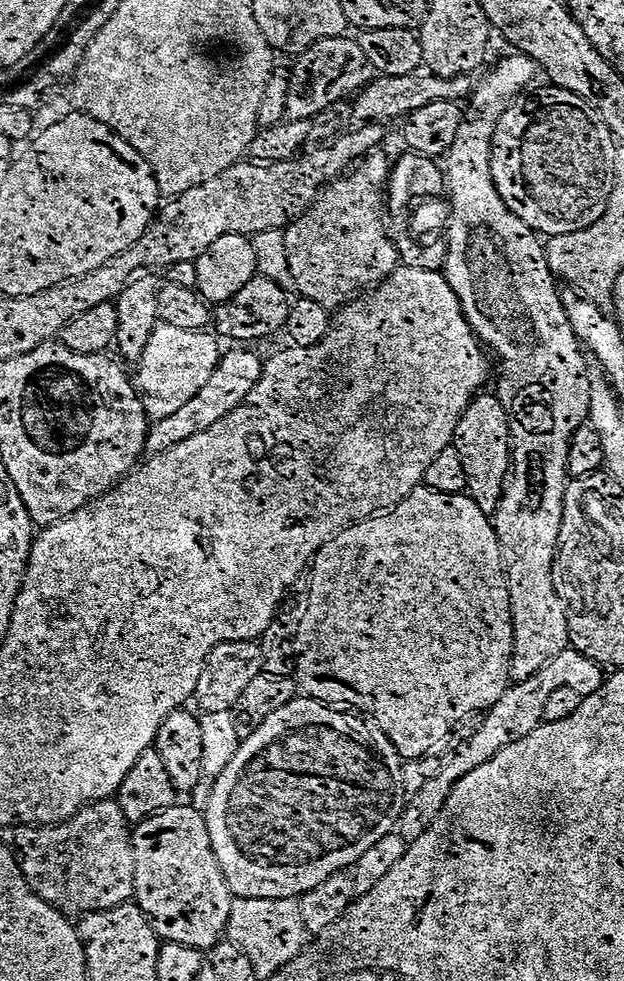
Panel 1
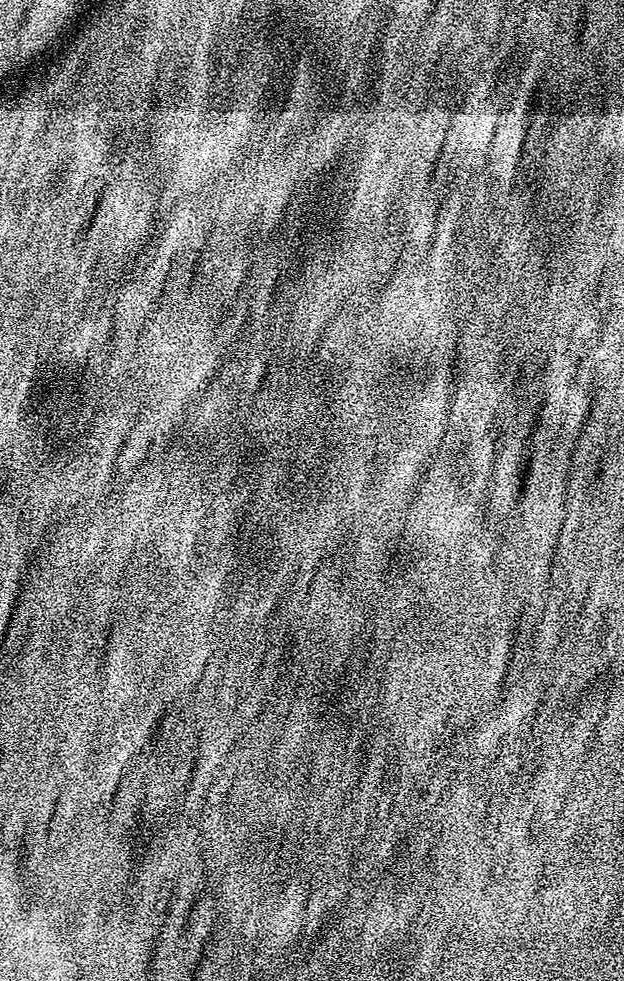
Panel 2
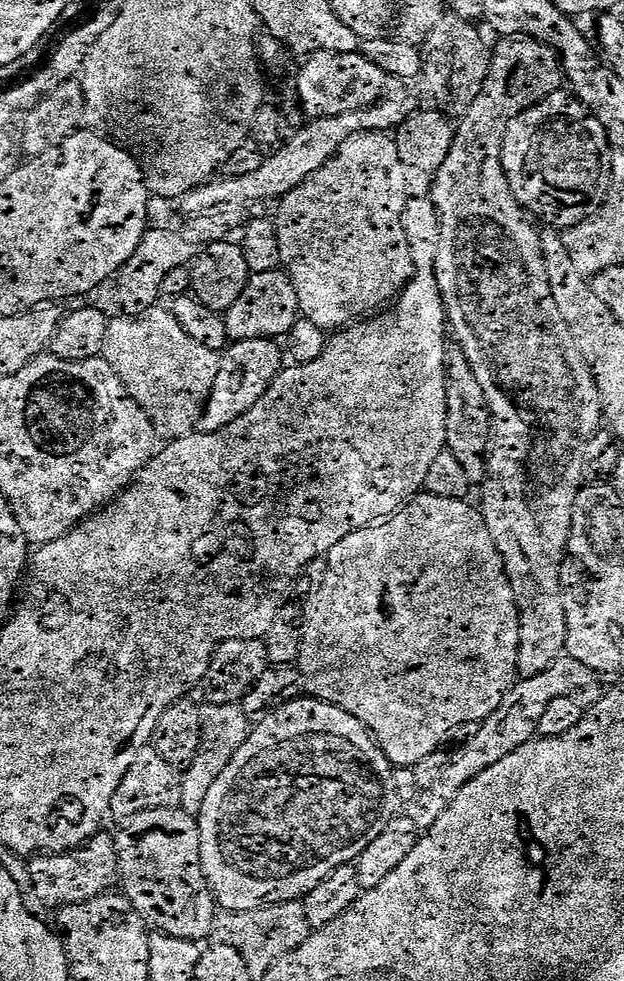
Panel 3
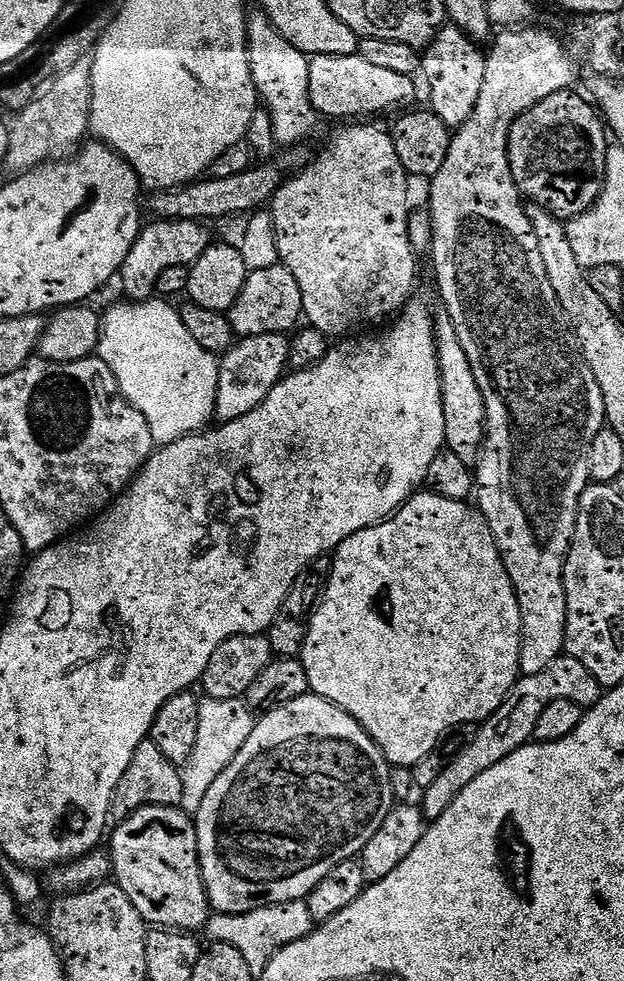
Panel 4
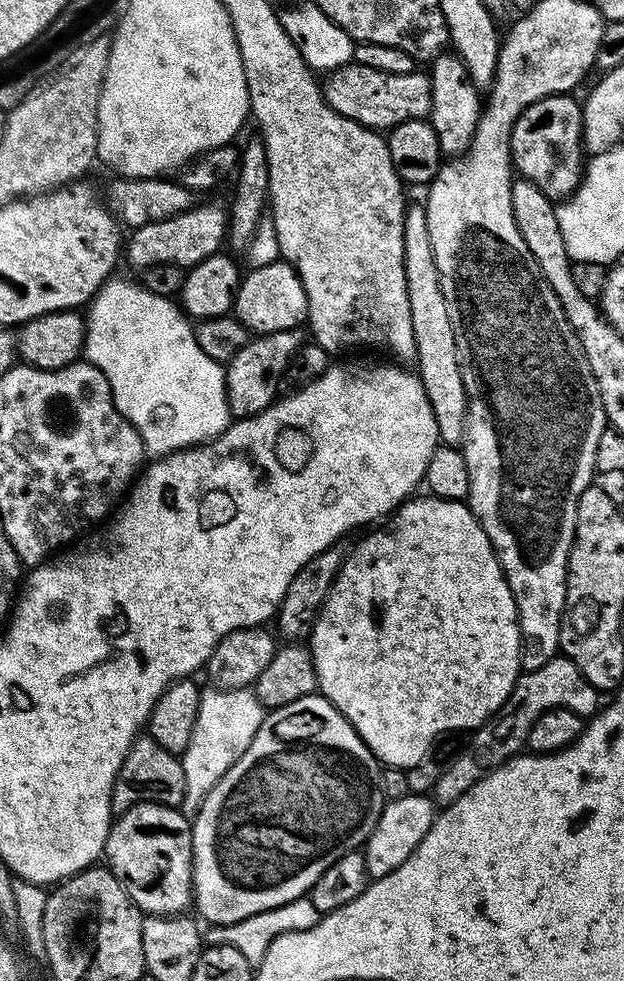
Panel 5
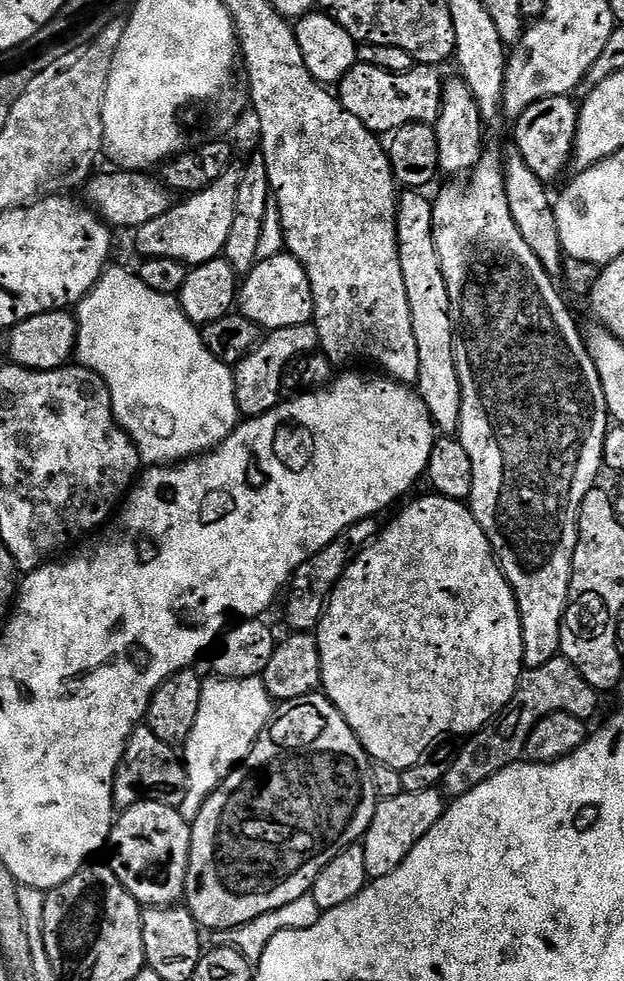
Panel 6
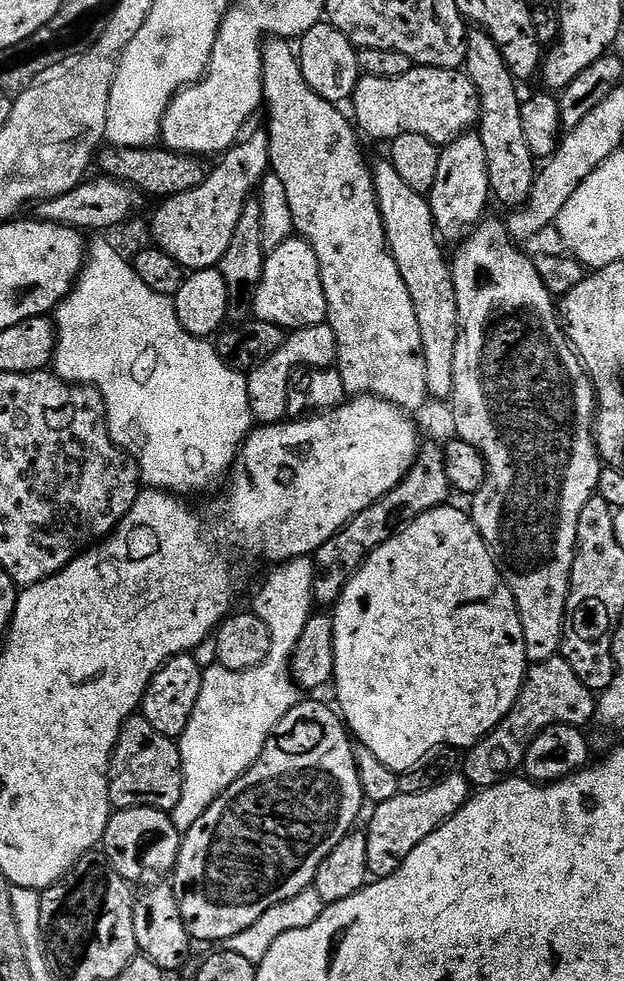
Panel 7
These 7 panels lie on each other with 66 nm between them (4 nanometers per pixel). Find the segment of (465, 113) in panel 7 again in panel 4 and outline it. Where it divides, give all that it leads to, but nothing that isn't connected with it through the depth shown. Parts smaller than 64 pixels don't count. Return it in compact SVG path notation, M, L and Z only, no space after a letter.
M360 55L312 56L310 66L310 102L321 117L333 116L336 120L352 118L376 118L379 112L391 108L403 109L416 96L416 80L406 74L394 74L383 66L374 66Z

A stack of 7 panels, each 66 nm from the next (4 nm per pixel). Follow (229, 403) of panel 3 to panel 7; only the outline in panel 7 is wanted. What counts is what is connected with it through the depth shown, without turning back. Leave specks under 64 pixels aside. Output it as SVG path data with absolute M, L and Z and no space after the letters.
M325 322L318 326L297 328L275 348L260 365L247 373L248 398L253 417L261 425L279 424L288 416L290 385L297 369L331 368L336 363L336 339L332 327Z

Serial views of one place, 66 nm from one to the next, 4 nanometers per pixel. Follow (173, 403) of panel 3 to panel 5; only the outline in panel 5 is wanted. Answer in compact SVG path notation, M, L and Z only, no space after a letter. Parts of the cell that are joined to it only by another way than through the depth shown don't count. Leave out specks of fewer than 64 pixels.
M113 278L101 288L86 312L83 355L87 363L106 374L116 409L136 427L149 457L173 456L187 448L213 443L234 423L232 408L228 405L225 365L202 354L196 329L175 299L150 294L148 288L136 284Z

